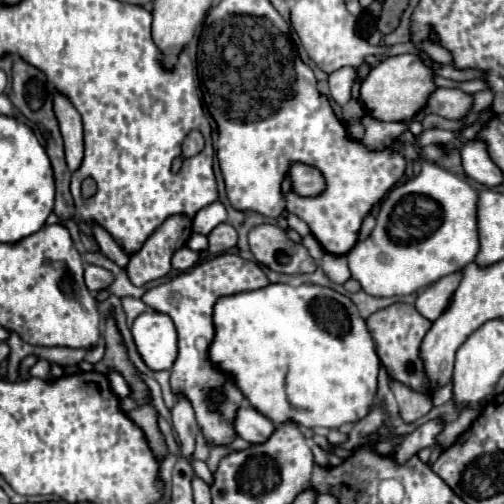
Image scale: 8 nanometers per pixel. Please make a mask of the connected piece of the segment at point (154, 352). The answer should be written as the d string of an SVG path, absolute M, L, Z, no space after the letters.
M145 310L131 326L137 350L151 370L169 370L177 358L177 330L169 314Z

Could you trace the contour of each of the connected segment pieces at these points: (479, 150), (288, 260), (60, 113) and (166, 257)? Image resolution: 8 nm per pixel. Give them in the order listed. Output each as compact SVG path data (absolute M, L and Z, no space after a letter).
M467 140L461 146L461 164L467 176L471 176L473 180L493 188L499 186L503 182L503 172L501 168L491 160L489 152L487 152L487 142L485 140Z
M273 224L257 226L249 232L249 246L257 262L281 274L309 274L317 264L301 244L287 238L285 230Z
M59 92L55 94L53 110L55 110L55 116L59 120L61 134L63 134L67 166L73 172L81 166L81 160L83 160L83 124L81 124L81 116L75 110L75 106L69 102L69 98L65 94L59 94Z
M175 214L167 218L141 246L141 250L129 254L127 274L135 286L163 278L171 270L171 256L183 248L191 236L191 218Z

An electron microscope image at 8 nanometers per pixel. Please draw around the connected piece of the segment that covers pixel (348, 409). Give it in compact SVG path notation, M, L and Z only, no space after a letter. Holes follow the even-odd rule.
M267 284L265 288L259 290L251 290L251 292L237 292L231 296L221 296L215 302L213 308L213 324L215 324L215 338L209 346L209 360L213 364L213 368L229 374L233 378L233 382L237 382L237 388L245 394L245 398L249 400L249 404L261 412L263 416L267 416L273 424L283 424L287 420L295 420L301 426L309 426L309 428L339 428L347 422L355 422L361 420L367 412L369 406L375 398L377 392L377 372L379 372L379 356L375 352L375 344L373 338L367 330L365 320L359 316L357 306L343 294L325 288L325 286L317 286L317 284L301 284L297 288L289 286L289 284ZM327 316L335 316L335 322L329 322Z

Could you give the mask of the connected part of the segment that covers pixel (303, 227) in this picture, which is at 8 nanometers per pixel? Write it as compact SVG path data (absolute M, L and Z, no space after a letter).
M289 214L287 222L289 227L297 231L301 237L305 237L310 233L309 226L307 226L303 220L293 214Z

